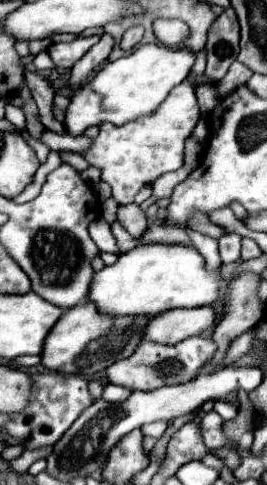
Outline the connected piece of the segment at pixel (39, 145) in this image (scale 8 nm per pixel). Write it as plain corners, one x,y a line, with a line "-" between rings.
22,129
22,136
26,139
28,144
34,149
36,156
41,164
46,162
50,149
40,140
32,138
26,129

